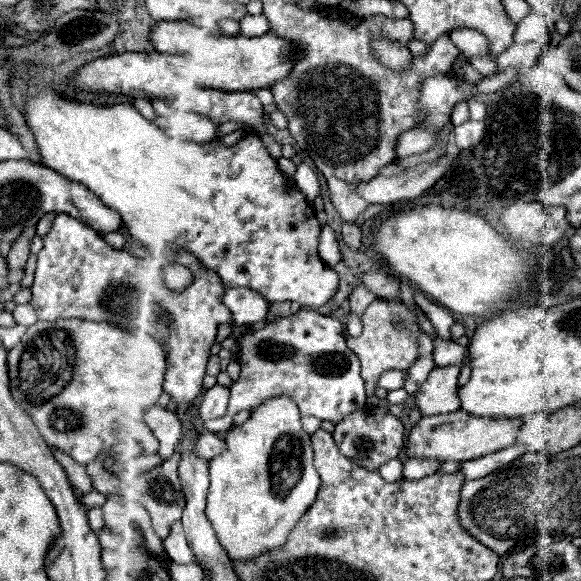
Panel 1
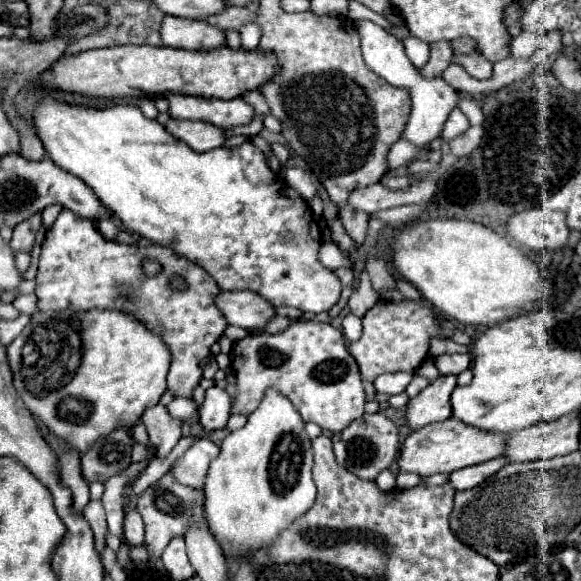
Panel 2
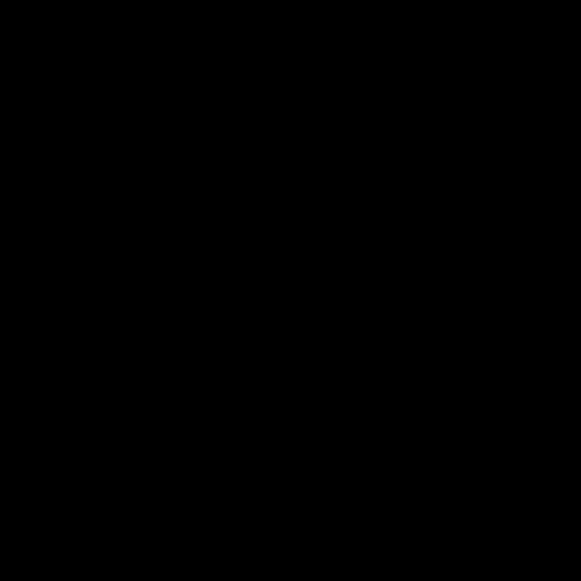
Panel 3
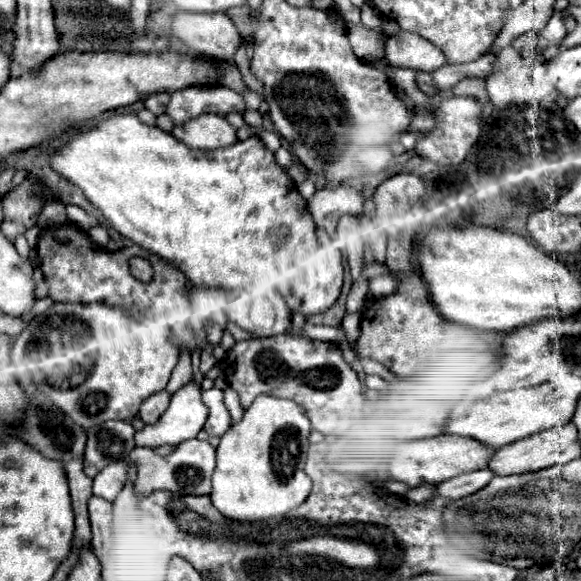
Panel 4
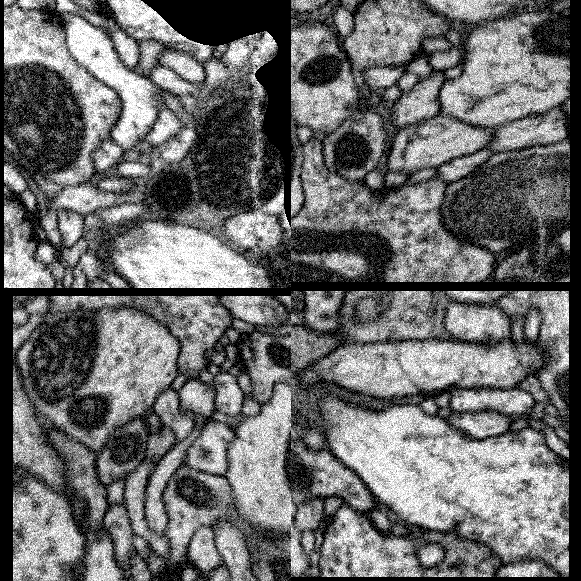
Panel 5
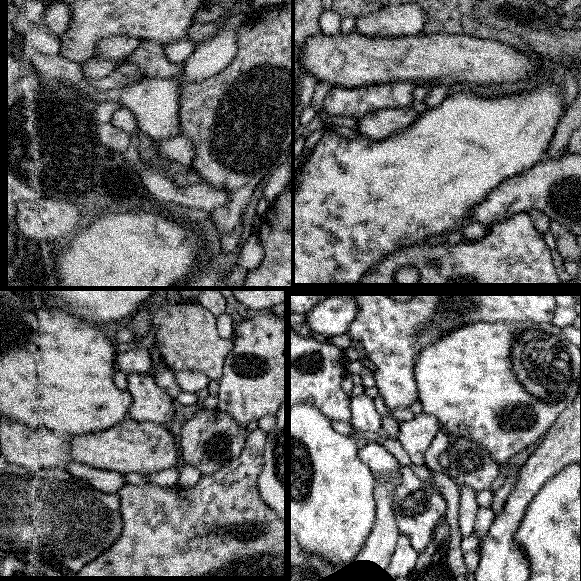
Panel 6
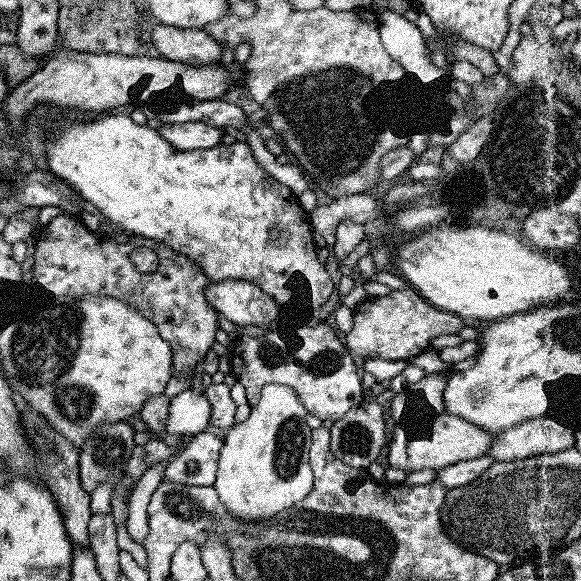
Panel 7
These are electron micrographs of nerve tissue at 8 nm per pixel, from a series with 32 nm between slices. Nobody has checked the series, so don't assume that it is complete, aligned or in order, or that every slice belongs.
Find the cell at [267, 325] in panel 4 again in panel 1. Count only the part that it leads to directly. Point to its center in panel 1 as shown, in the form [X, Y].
[248, 307]

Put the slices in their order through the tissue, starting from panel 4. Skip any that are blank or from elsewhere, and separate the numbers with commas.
4, 7, 5, 2, 6, 1

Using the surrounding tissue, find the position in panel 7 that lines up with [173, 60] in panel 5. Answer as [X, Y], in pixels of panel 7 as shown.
[472, 53]

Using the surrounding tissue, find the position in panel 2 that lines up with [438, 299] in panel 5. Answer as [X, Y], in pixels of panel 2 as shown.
[155, 12]

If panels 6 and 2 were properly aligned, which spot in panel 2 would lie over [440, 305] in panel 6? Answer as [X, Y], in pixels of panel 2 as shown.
[142, 297]

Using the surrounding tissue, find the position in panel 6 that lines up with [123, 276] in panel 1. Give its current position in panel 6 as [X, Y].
[464, 267]

